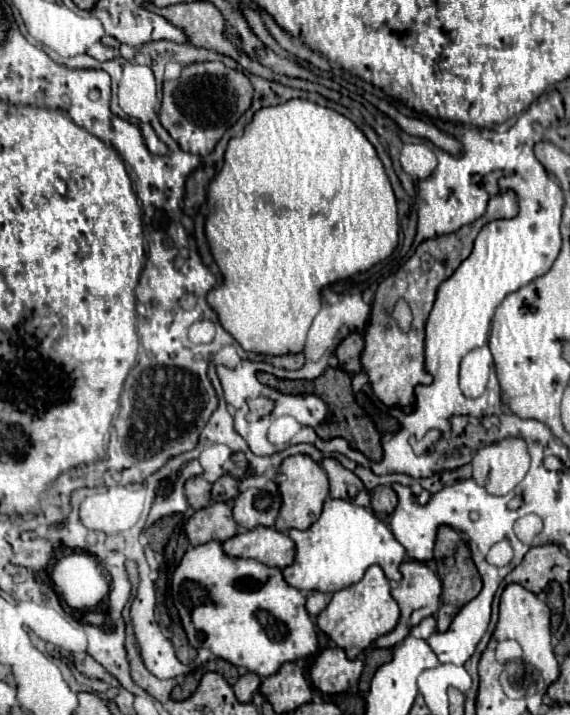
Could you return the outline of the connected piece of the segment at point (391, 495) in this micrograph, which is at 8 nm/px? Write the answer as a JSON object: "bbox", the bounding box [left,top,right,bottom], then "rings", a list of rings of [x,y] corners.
{"bbox":[372,486,398,514],"rings":[[[376,486],[372,490],[372,510],[376,514],[392,514],[398,506],[398,496],[390,486]]]}

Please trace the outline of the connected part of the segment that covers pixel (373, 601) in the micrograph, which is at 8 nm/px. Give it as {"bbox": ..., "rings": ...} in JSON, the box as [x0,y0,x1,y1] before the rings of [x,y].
{"bbox":[320,566,400,660],"rings":[[[370,566],[362,580],[336,592],[330,604],[320,612],[320,630],[346,652],[350,660],[356,660],[362,652],[370,648],[380,636],[392,632],[398,624],[400,608],[390,594],[390,580],[384,576],[380,566]]]}

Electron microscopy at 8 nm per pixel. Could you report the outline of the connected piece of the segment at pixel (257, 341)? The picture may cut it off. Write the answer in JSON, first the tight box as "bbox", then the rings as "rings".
{"bbox":[206,100,398,356],"rings":[[[288,100],[280,106],[262,108],[254,114],[254,120],[244,128],[240,138],[232,138],[228,142],[228,150],[224,154],[224,168],[222,172],[210,182],[208,188],[208,218],[206,218],[206,238],[212,250],[212,256],[220,268],[222,280],[216,288],[208,292],[208,304],[216,312],[222,328],[232,334],[246,352],[264,354],[264,356],[286,356],[286,354],[300,354],[304,348],[306,332],[314,314],[318,314],[322,306],[322,292],[326,286],[350,278],[358,272],[370,270],[374,264],[386,260],[394,248],[398,246],[398,212],[396,212],[396,198],[390,186],[390,180],[384,172],[382,162],[376,156],[374,146],[368,138],[342,114],[336,110],[318,106],[310,100]]]}

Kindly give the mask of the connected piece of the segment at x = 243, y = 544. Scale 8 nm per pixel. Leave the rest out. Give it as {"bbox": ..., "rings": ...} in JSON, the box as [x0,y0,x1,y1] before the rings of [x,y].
{"bbox":[222,526,294,568],"rings":[[[258,526],[250,532],[240,532],[222,544],[226,554],[238,558],[254,558],[266,566],[286,568],[294,562],[294,542],[288,534],[278,534],[274,528]]]}

